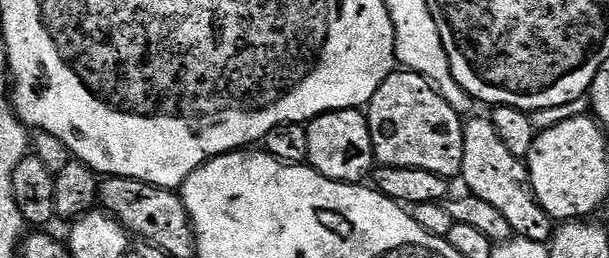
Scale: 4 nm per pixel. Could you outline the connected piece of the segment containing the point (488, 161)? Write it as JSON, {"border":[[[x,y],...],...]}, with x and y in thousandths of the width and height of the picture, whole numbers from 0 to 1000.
{"border":[[[805,450],[765,457],[760,492],[760,663],[757,702],[768,717],[772,760],[796,771],[829,849],[836,849],[841,907],[875,926],[877,934],[903,938],[908,899],[905,837],[888,802],[878,767],[872,721],[872,682],[865,659],[860,612],[842,601],[836,570],[816,523],[816,492],[806,473]]]}

